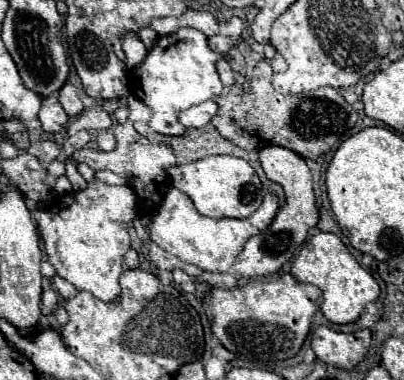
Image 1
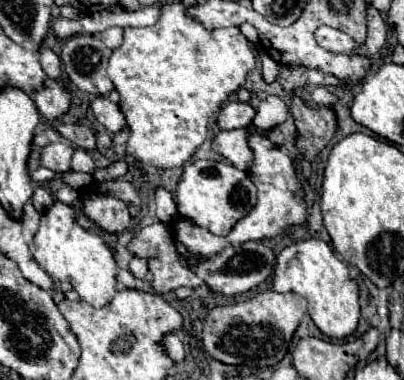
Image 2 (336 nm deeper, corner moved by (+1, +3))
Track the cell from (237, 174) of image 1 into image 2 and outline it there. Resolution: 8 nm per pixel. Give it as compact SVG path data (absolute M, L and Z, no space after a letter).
M194 160L184 166L174 198L178 202L178 214L182 218L188 218L198 226L208 228L212 234L226 236L232 226L254 208L256 186L244 170L238 170L228 162Z

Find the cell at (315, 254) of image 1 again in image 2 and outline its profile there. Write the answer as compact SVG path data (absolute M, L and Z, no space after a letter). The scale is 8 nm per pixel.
M320 238L298 240L286 246L274 268L274 290L276 292L298 292L308 300L308 314L314 324L330 338L350 336L360 320L360 288L354 278L350 278L350 268L342 262L336 252Z

